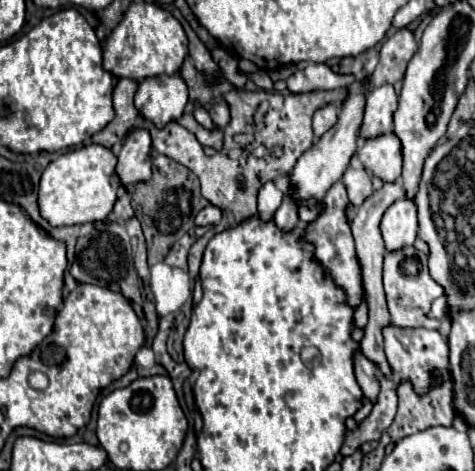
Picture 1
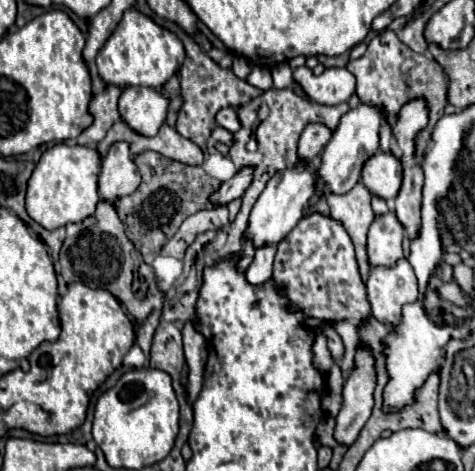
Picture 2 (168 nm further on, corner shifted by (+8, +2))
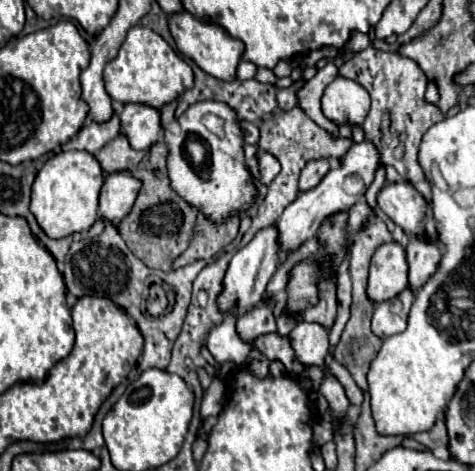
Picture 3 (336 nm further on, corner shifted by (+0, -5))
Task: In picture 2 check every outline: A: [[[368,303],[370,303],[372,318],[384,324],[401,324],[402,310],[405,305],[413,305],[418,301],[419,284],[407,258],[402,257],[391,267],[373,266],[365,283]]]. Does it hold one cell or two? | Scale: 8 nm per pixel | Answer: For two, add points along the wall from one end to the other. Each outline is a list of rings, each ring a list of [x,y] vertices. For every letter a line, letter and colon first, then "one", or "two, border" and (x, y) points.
A: one

